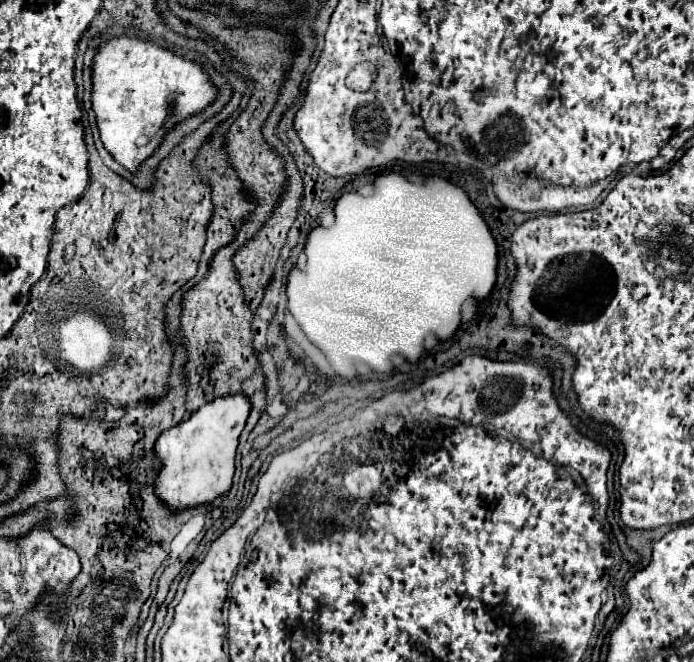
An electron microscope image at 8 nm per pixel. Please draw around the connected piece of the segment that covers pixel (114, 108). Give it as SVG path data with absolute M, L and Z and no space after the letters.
M127 32L99 44L91 64L91 80L91 108L101 142L129 172L137 172L179 122L197 116L217 98L217 88L199 62Z

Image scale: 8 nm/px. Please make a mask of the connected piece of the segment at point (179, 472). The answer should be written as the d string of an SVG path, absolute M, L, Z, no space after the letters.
M245 394L217 396L177 426L165 430L157 444L155 454L163 468L155 482L157 496L173 510L187 510L203 502L213 502L231 488L235 472L235 450L239 434L251 412L251 402Z

